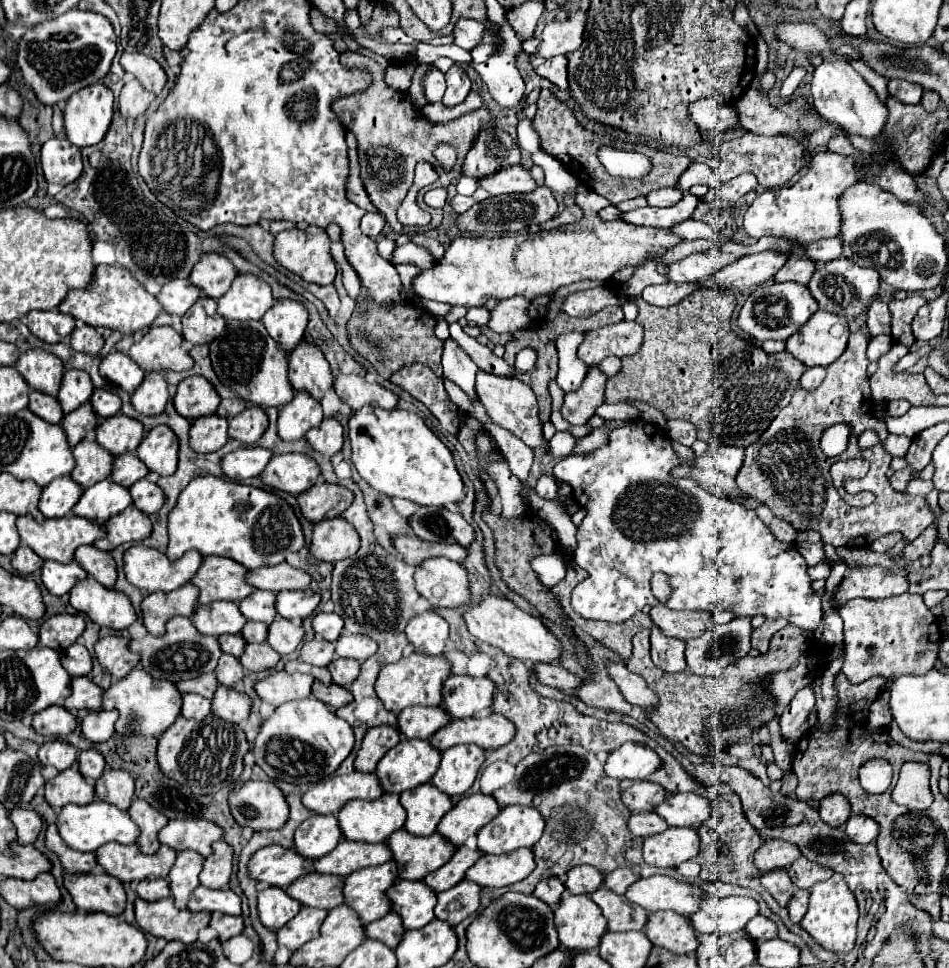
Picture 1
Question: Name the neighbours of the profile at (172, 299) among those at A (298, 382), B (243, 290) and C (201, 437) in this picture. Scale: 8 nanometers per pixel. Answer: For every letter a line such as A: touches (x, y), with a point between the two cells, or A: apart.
A: apart
B: apart
C: apart

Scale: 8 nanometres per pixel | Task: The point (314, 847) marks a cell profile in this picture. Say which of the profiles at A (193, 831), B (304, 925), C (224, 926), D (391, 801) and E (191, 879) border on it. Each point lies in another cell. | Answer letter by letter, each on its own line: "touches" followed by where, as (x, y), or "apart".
A: apart
B: apart
C: apart
D: touches (339, 827)
E: apart

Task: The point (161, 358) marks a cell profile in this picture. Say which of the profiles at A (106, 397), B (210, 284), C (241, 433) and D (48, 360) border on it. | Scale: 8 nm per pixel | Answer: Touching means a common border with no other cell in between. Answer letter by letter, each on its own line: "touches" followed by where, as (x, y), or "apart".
A: apart
B: apart
C: apart
D: apart

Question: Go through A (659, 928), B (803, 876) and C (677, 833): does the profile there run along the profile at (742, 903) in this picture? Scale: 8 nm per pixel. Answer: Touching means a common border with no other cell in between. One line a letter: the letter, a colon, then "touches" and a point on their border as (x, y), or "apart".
A: touches (693, 926)
B: apart
C: apart

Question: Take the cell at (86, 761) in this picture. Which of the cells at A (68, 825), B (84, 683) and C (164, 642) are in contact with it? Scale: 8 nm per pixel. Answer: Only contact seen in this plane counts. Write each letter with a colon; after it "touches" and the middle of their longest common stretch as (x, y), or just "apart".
A: apart
B: apart
C: apart

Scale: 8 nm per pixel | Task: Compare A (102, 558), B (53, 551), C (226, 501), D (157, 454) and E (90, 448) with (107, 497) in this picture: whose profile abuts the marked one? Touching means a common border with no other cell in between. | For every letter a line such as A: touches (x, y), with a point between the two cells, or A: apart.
A: apart
B: touches (87, 518)
C: apart
D: apart
E: touches (96, 482)

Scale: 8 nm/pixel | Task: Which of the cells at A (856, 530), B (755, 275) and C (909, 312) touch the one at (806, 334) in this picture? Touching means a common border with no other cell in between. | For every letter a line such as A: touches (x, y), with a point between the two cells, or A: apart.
A: touches (843, 351)
B: apart
C: apart

